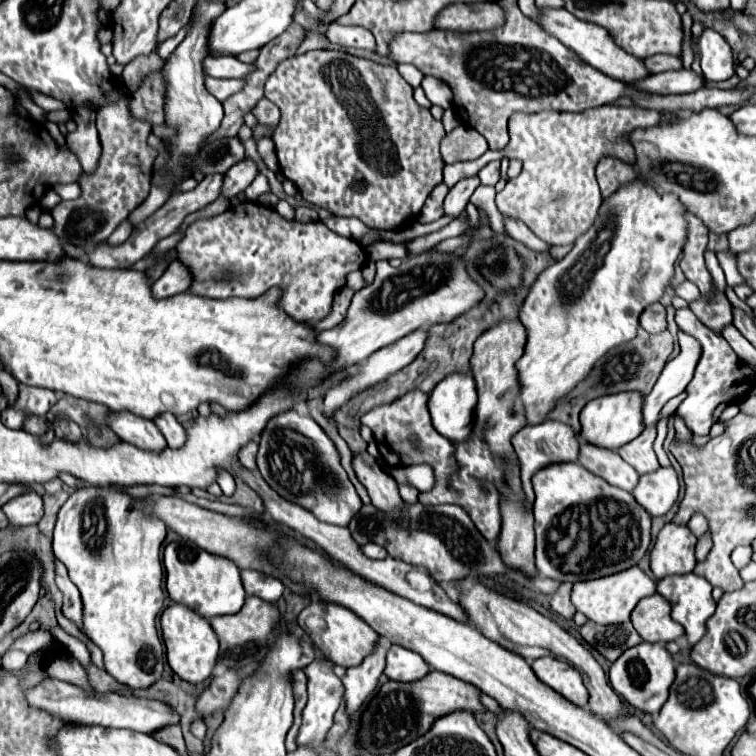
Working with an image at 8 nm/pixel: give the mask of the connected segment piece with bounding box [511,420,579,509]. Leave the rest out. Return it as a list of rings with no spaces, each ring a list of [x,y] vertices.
[[[545,420],[541,424],[535,424],[535,426],[527,426],[523,428],[521,432],[517,432],[513,436],[513,448],[519,456],[519,462],[521,462],[521,481],[523,491],[525,492],[525,506],[531,508],[535,499],[531,478],[537,470],[549,466],[549,464],[557,464],[557,462],[577,462],[577,456],[579,456],[579,440],[573,432],[571,426],[563,424],[563,422],[553,422],[553,420]]]

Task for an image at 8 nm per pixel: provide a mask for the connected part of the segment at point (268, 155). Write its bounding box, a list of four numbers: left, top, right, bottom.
[257,138,279,172]

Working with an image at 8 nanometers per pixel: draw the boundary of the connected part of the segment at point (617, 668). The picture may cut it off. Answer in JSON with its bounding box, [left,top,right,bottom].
[609,644,675,714]

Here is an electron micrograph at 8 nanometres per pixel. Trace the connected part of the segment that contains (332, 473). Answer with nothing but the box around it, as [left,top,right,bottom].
[257,410,363,526]

